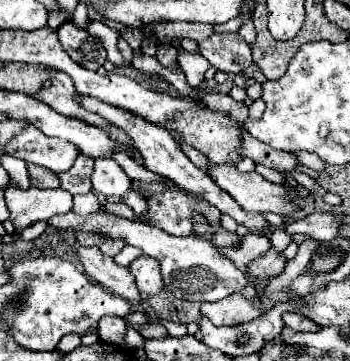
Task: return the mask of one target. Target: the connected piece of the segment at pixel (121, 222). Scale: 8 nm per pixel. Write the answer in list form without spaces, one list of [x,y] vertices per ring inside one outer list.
[[[100,207],[98,213],[88,215],[88,217],[80,217],[72,211],[66,213],[66,215],[54,215],[50,219],[50,225],[56,227],[56,229],[82,227],[86,231],[100,231],[100,233],[110,235],[110,237],[122,237],[128,245],[140,247],[146,255],[154,257],[162,265],[164,285],[174,297],[188,299],[188,301],[198,301],[198,303],[218,301],[218,299],[228,297],[232,293],[242,293],[242,289],[250,281],[280,275],[286,267],[286,257],[282,253],[278,253],[276,249],[268,249],[268,253],[264,253],[262,257],[250,261],[246,265],[246,271],[242,271],[242,269],[236,269],[236,265],[228,257],[218,253],[218,249],[214,245],[210,245],[210,241],[206,241],[206,239],[200,239],[200,237],[174,237],[174,235],[168,235],[162,229],[156,229],[152,225],[144,225],[140,221],[130,221],[130,219],[112,215],[112,213],[104,211],[104,207]]]

